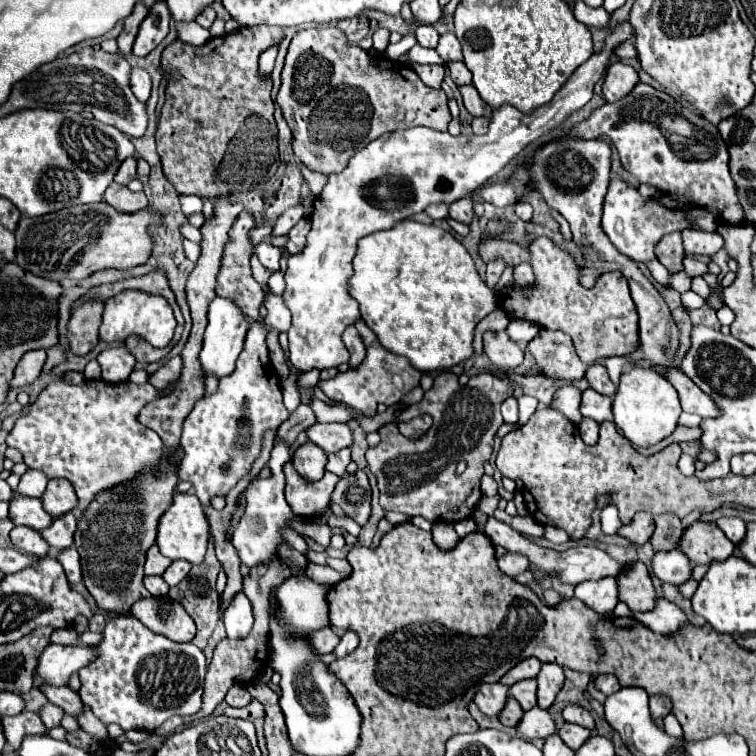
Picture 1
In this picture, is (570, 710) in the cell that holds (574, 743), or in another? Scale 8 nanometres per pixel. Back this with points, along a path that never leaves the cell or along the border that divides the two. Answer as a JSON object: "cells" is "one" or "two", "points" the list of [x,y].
{"cells":"two","points":[[565,722],[574,723],[575,725],[580,725],[581,727],[586,727],[587,729],[593,731]]}

